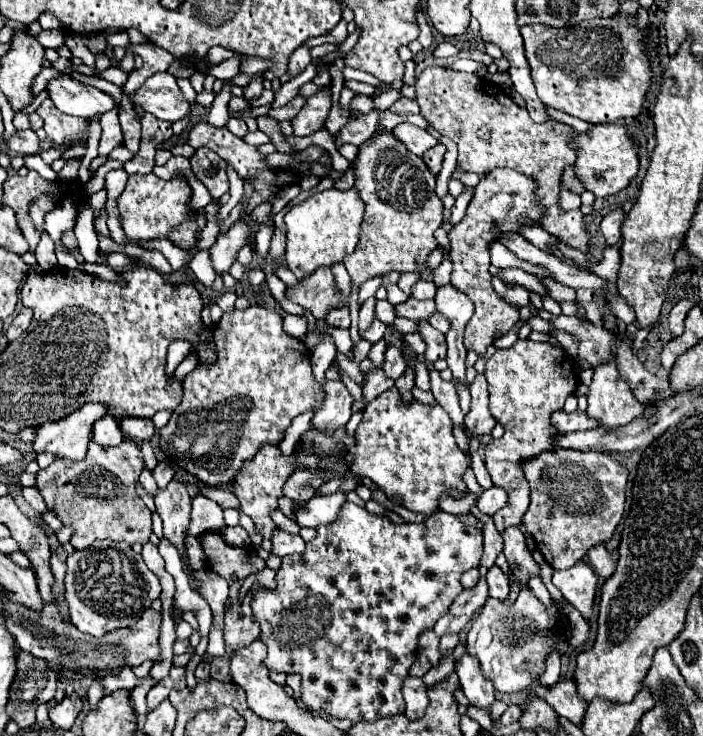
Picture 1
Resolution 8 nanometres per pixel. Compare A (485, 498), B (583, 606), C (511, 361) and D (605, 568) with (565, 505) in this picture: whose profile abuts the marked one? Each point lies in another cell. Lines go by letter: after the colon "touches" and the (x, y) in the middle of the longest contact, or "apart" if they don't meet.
A: apart
B: touches (570, 567)
C: touches (528, 479)
D: touches (591, 548)

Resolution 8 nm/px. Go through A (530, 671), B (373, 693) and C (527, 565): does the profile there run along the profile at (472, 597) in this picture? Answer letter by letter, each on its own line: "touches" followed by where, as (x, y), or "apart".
A: touches (476, 613)
B: touches (449, 608)
C: apart

